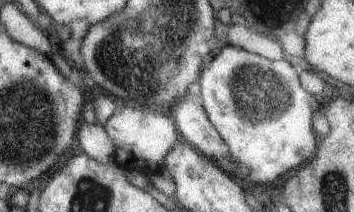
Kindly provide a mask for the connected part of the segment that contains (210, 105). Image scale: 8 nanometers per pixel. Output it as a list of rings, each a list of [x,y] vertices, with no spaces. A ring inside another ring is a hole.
[[[225,45],[209,62],[209,68],[200,70],[197,82],[207,120],[218,132],[223,144],[227,145],[228,155],[238,168],[238,174],[243,172],[243,175],[258,184],[276,184],[313,158],[318,138],[311,129],[311,116],[315,110],[322,110],[322,104],[317,97],[307,94],[301,88],[293,68],[289,70],[289,64],[285,60],[271,62]]]

